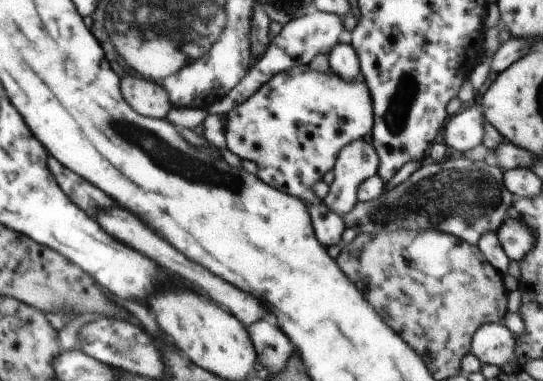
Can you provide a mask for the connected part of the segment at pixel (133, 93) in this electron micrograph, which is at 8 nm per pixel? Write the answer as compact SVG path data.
M133 72L120 79L120 89L127 104L137 114L167 119L173 108L164 86Z

